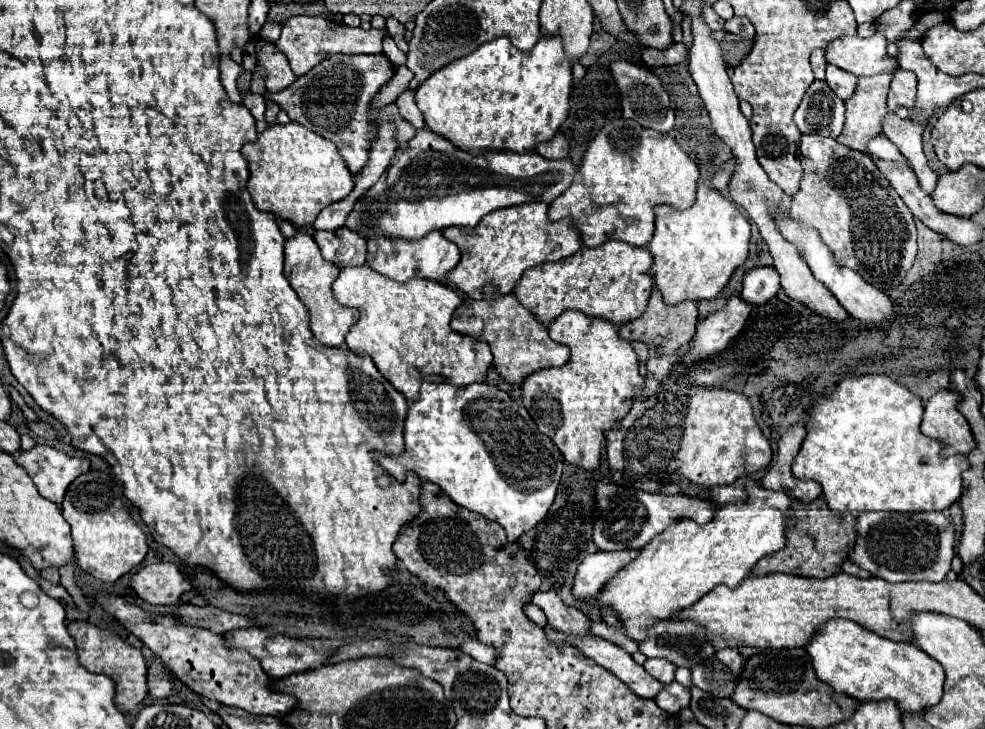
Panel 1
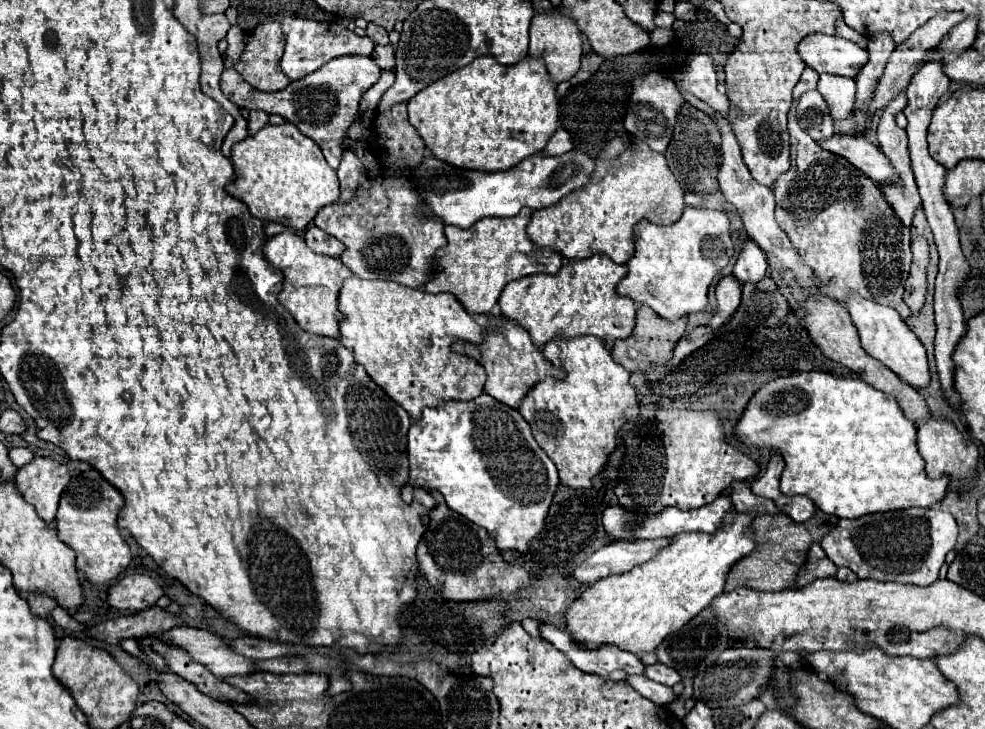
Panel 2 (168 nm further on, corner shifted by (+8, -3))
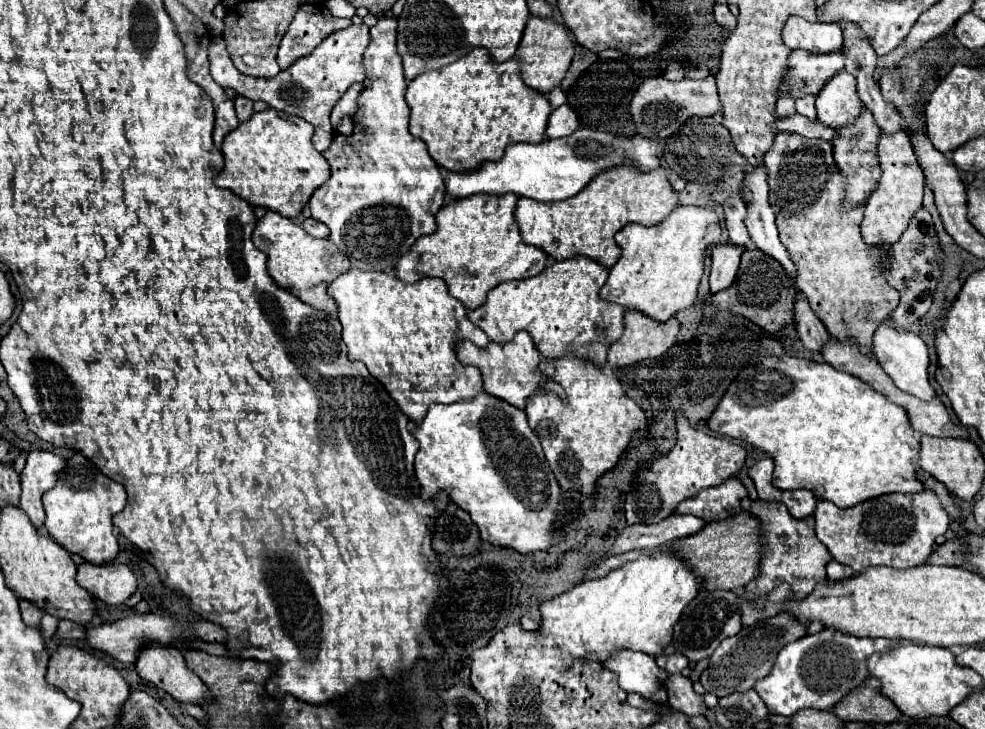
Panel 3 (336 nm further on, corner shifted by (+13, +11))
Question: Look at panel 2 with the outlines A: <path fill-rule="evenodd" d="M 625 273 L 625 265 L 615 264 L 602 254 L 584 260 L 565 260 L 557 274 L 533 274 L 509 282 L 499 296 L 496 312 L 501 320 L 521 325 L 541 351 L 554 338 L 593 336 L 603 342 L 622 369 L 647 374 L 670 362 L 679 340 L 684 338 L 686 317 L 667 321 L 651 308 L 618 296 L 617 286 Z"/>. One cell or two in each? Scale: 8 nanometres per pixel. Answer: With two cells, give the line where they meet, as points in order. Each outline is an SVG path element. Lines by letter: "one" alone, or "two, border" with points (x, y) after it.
A: two, border (638, 305), (632, 332), (628, 337), (617, 339), (611, 351)

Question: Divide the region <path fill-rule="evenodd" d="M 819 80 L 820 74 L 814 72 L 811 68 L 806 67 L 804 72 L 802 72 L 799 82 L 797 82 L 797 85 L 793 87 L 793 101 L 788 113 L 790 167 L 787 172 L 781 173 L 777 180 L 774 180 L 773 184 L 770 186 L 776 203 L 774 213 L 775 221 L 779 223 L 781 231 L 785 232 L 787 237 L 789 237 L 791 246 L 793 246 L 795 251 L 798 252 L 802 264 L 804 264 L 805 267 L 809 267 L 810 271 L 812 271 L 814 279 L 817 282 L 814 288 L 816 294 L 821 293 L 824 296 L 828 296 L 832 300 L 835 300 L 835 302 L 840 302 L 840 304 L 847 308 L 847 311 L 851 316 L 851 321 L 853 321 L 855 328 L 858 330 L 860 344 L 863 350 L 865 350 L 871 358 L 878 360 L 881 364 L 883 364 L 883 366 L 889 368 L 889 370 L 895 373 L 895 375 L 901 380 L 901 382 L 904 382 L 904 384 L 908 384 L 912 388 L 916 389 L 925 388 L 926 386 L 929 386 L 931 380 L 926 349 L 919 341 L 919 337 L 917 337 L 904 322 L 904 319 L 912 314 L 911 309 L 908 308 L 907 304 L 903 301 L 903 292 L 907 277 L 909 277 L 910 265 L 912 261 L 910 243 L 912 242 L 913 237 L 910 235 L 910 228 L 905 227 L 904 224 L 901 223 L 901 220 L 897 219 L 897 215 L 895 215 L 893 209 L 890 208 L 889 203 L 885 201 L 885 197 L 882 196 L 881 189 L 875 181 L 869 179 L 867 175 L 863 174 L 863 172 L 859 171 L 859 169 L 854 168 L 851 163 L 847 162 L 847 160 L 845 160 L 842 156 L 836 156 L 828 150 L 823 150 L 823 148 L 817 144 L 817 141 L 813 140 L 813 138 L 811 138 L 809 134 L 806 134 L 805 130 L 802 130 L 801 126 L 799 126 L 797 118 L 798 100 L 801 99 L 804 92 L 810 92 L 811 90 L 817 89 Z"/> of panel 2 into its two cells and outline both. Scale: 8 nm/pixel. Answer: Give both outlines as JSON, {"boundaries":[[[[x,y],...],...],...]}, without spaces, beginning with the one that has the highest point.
{"boundaries":[[[[806,67],[799,82],[793,87],[793,101],[788,113],[790,167],[770,186],[776,203],[775,221],[779,223],[781,231],[789,237],[791,246],[798,252],[802,264],[812,271],[817,282],[814,288],[816,294],[821,293],[844,305],[848,296],[854,293],[877,304],[890,306],[901,315],[902,319],[906,319],[912,314],[911,309],[903,301],[903,292],[912,261],[910,243],[913,237],[910,235],[910,228],[905,227],[901,220],[897,219],[897,215],[885,201],[875,181],[854,168],[842,156],[823,150],[817,141],[799,126],[798,100],[804,92],[817,89],[819,80],[820,74]]],[[[854,293],[848,296],[844,307],[858,330],[861,347],[871,358],[881,362],[895,373],[901,382],[912,388],[922,389],[929,386],[931,375],[926,349],[896,310]]]]}

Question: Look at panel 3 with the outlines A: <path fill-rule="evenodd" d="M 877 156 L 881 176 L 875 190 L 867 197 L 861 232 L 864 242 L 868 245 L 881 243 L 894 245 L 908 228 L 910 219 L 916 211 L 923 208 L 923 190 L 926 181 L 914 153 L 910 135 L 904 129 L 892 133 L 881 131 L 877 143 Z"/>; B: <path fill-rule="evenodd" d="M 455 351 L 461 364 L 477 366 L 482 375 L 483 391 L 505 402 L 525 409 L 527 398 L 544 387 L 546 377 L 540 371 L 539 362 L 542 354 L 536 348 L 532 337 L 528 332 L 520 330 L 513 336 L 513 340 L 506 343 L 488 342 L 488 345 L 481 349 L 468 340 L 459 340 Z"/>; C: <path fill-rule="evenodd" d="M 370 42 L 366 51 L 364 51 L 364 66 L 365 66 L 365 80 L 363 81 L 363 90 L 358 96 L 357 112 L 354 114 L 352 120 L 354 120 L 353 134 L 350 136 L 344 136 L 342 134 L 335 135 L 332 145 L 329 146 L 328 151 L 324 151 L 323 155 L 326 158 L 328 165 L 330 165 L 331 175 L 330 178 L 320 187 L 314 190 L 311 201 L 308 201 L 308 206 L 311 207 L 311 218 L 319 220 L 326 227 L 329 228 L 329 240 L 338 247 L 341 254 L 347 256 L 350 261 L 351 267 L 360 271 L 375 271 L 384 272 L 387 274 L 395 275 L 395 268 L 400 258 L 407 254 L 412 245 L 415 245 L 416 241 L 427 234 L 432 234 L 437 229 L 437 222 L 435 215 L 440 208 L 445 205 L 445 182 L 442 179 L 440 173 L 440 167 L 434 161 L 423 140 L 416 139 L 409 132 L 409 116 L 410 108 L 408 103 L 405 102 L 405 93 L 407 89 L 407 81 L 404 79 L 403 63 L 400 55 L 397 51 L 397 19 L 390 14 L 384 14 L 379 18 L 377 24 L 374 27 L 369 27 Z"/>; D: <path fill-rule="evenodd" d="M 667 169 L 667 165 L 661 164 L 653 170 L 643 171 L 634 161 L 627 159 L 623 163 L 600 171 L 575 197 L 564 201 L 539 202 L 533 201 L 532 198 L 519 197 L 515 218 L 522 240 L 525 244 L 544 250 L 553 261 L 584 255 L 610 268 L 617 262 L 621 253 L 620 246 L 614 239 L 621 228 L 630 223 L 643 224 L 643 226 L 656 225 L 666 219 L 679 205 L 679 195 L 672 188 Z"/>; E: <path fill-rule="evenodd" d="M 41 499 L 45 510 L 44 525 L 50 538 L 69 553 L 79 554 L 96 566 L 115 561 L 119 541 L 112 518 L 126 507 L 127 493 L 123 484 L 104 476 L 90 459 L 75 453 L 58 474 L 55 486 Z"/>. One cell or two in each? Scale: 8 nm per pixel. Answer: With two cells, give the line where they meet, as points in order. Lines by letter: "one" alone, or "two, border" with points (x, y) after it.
A: one
B: one
C: one
D: one
E: one

